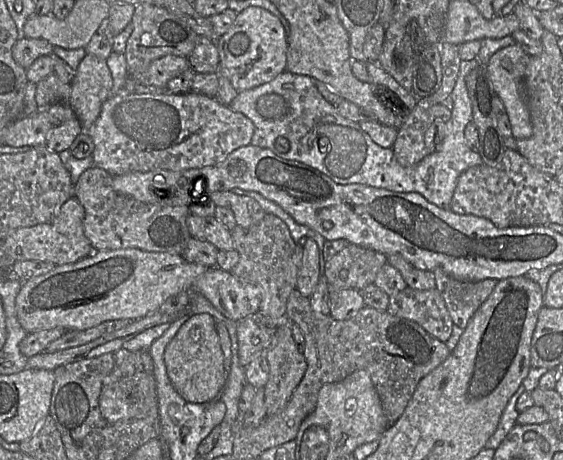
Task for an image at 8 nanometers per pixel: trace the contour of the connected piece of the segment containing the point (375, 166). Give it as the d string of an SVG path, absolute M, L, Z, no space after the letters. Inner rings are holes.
M477 57L473 60L461 61L460 72L450 94L453 109L451 118L445 123L445 137L435 152L428 154L419 163L410 167L403 167L398 163L392 148L381 147L372 141L361 129L359 123L340 115L335 106L320 94L314 83L315 79L309 76L284 71L268 83L240 92L227 107L244 114L253 122L255 131L250 145L267 148L281 158L307 164L337 184L363 184L394 192L415 192L439 208L450 208L460 175L471 167L484 164L480 154L468 146L464 133L466 126L472 122L472 105L466 87L466 76L478 64Z

